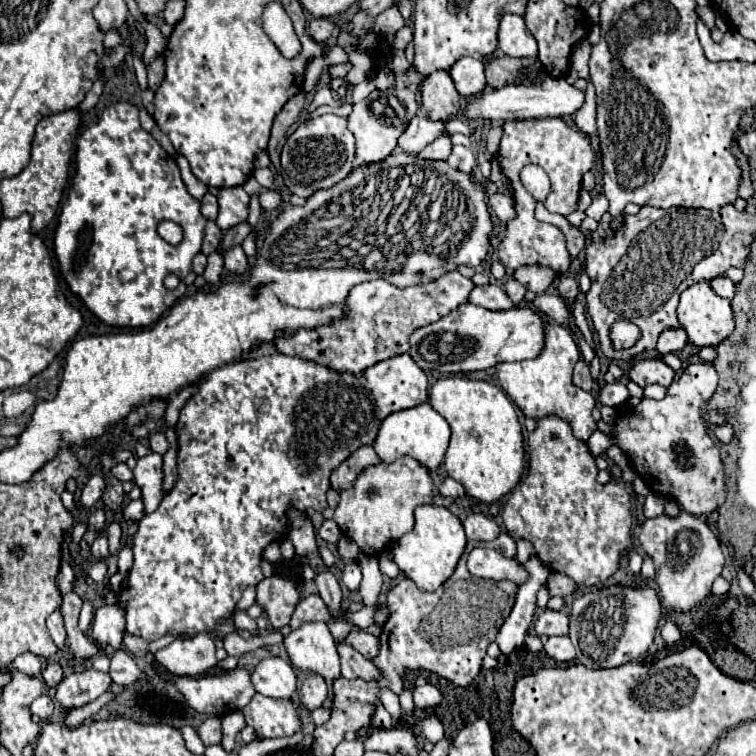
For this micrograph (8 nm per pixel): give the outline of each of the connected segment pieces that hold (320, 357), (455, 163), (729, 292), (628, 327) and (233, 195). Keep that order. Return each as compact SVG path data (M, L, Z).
M449 272L435 282L409 286L405 290L391 286L387 280L363 282L349 292L349 316L345 320L337 320L337 324L329 324L325 328L301 330L293 340L277 340L277 350L287 356L315 360L339 372L363 372L381 360L405 354L409 350L409 334L413 330L447 316L457 306L469 302L473 288L475 284L459 272Z
M455 146L451 156L447 158L449 166L451 168L457 168L457 170L463 170L463 172L471 172L473 166L475 166L475 154L473 154L473 148L471 146Z
M719 276L719 278L711 280L711 288L713 288L721 298L729 301L731 301L735 295L735 284L733 284L729 278L725 278L725 276Z
M619 320L611 326L609 338L615 350L623 350L623 348L631 348L641 338L641 330L633 322Z
M241 186L219 190L219 216L215 224L225 232L235 224L247 220L249 214L249 194Z

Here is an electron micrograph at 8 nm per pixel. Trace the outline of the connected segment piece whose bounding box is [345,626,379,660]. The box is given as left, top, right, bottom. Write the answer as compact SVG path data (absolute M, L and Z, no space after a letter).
M353 626L353 632L349 634L349 640L345 640L345 642L351 644L355 650L359 650L367 660L373 660L379 654L379 640L371 634L359 632L357 626Z

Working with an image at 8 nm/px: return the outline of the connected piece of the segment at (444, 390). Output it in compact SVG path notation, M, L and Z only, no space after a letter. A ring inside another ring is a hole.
M465 376L439 378L431 386L429 404L449 422L451 442L445 454L447 474L461 482L469 496L481 502L495 502L511 492L521 480L525 466L523 432L513 402L499 386Z

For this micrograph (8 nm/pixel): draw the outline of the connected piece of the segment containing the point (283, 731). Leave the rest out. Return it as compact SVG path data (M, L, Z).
M255 694L243 708L243 714L257 738L279 738L301 732L299 706L293 700L269 700L267 696Z

